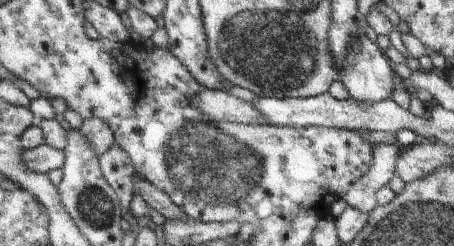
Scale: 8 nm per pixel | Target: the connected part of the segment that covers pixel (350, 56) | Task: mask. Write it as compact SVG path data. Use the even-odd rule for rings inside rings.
M355 31L347 41L347 51L341 61L338 80L346 87L355 103L377 103L391 96L393 88L393 68L381 50L373 44L363 31Z

